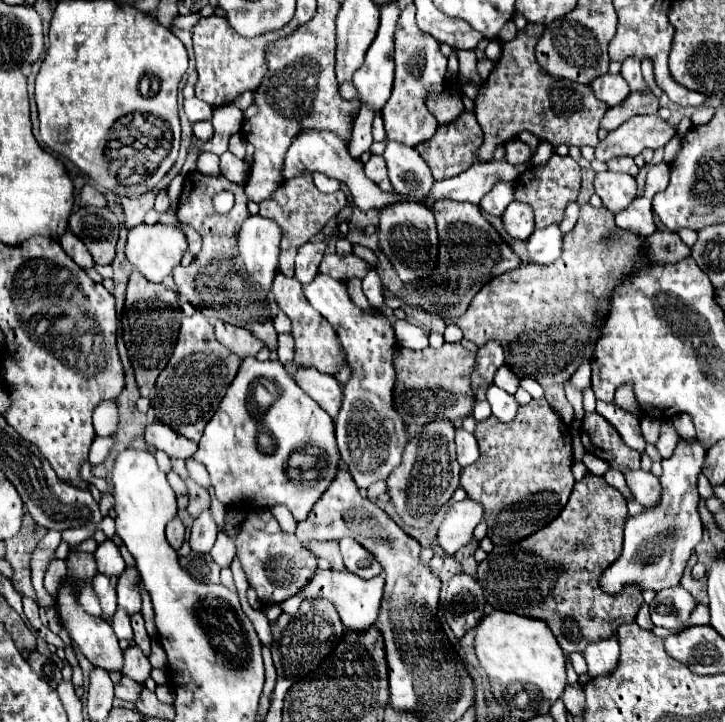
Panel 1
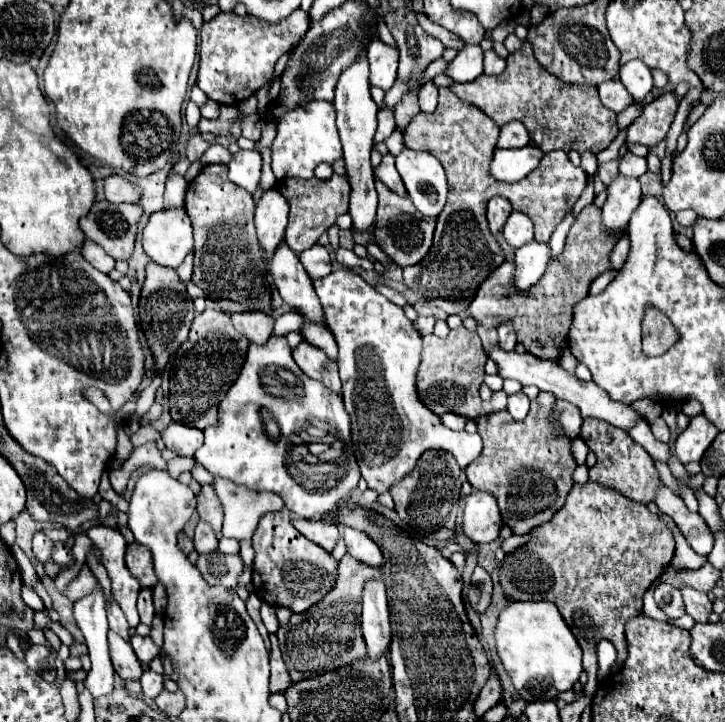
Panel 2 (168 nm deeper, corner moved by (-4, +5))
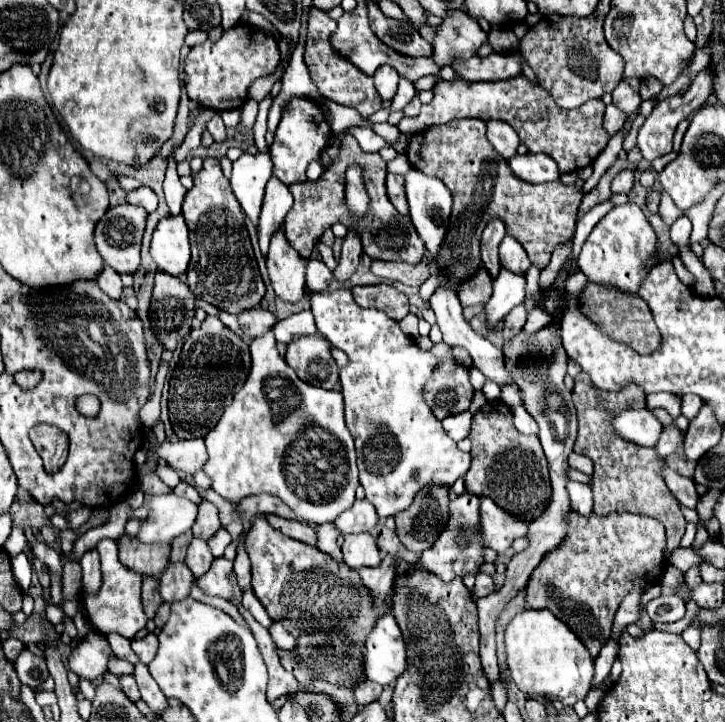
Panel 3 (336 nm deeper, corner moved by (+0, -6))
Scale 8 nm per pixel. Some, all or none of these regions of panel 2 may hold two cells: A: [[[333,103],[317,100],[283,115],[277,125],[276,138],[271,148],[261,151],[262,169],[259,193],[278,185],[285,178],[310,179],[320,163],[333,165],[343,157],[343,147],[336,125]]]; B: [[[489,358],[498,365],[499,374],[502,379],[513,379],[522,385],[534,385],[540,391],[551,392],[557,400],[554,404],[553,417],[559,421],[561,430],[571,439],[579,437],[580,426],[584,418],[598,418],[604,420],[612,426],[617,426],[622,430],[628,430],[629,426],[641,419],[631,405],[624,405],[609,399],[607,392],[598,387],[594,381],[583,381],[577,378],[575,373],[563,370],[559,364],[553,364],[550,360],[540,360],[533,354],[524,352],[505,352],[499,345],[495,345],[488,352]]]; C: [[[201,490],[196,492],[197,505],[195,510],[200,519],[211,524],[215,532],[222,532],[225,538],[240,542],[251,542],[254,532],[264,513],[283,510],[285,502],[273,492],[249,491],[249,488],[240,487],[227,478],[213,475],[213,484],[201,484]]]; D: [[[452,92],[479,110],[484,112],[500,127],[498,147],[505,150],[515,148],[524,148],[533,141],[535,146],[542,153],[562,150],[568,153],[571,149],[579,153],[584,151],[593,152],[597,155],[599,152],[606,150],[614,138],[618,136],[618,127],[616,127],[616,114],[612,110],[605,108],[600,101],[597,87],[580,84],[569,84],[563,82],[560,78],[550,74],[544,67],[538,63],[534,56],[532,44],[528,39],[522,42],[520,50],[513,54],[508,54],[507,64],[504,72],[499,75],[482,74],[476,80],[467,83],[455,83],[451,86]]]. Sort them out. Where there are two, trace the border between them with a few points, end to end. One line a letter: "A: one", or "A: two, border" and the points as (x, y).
A: two, border (271, 148), (270, 168), (278, 181)
B: two, border (557, 399), (565, 399), (572, 403), (583, 418)
C: two, border (211, 485), (210, 487), (222, 508), (221, 530)
D: two, border (500, 127), (513, 120), (518, 120), (527, 129), (531, 140)

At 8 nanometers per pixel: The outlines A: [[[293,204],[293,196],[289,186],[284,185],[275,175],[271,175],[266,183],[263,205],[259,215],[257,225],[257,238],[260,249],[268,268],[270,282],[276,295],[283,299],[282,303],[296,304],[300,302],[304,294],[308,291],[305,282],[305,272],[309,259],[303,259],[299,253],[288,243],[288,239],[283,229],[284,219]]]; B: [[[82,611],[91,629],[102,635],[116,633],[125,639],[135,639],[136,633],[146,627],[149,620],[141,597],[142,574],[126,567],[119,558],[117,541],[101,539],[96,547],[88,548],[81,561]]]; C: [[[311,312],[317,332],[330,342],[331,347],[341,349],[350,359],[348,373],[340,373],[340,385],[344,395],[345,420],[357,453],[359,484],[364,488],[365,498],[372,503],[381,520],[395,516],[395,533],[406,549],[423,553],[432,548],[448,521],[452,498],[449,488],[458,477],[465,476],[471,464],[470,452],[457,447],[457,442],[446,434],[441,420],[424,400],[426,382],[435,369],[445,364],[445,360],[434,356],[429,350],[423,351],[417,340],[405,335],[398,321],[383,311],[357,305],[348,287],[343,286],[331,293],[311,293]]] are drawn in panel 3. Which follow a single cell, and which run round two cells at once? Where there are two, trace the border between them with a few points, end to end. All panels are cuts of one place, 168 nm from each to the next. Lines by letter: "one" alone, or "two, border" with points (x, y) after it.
A: two, border (282, 228), (280, 227), (270, 237), (266, 257)
B: two, border (96, 547), (100, 564), (100, 584), (93, 594), (83, 590)
C: two, border (448, 488), (441, 485), (430, 485), (423, 489), (409, 506), (394, 515)

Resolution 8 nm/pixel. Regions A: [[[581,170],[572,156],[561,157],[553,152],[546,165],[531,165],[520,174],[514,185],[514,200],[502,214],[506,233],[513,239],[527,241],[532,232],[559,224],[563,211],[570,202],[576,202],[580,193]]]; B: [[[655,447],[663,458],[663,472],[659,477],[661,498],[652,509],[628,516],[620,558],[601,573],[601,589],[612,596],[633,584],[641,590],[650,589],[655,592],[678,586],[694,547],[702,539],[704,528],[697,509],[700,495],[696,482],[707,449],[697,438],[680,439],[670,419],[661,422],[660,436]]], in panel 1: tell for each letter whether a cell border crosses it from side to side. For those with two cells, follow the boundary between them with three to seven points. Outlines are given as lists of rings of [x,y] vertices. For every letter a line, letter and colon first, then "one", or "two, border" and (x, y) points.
A: two, border (514, 200), (525, 202), (531, 208), (535, 229)
B: two, border (680, 439), (675, 445), (672, 454), (663, 460)

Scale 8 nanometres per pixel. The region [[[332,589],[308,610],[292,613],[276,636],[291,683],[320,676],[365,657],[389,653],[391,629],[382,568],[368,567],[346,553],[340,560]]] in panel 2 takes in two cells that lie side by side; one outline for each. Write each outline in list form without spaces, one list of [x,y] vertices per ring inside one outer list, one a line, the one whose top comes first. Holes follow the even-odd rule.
[[[346,553],[340,560],[332,589],[308,610],[292,613],[276,636],[291,683],[320,676],[367,657],[361,629],[361,593],[365,581],[382,578],[382,568],[368,567]]]
[[[365,581],[361,593],[361,629],[367,647],[367,657],[389,653],[391,629],[385,581]]]

